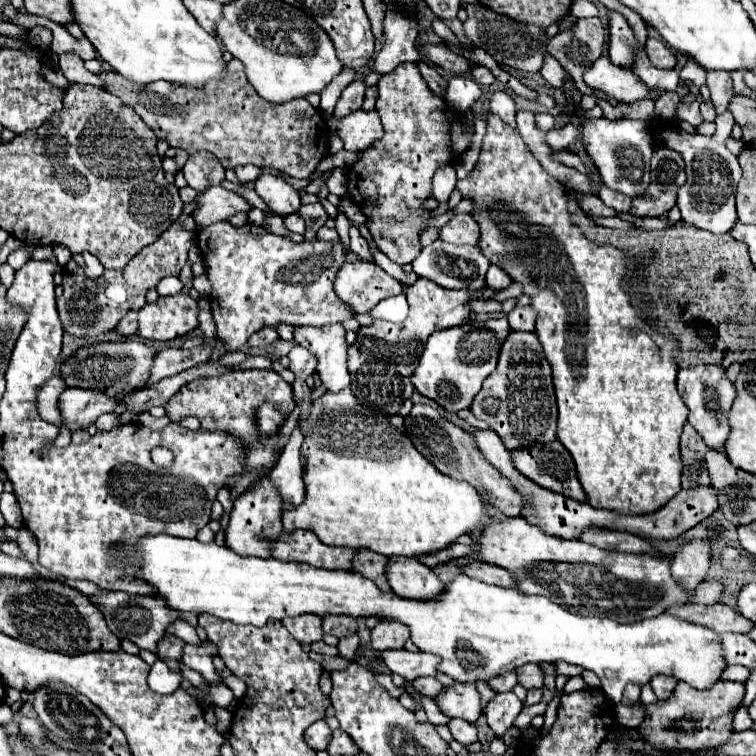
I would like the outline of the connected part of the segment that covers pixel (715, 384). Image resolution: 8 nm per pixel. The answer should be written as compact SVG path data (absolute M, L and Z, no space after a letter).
M698 365L698 367L690 367L690 369L680 369L676 385L678 385L680 397L684 399L684 403L690 409L690 415L688 415L690 425L704 437L704 441L710 449L724 451L724 441L730 433L730 429L728 429L728 411L730 411L732 401L736 397L736 389L726 379L724 367Z

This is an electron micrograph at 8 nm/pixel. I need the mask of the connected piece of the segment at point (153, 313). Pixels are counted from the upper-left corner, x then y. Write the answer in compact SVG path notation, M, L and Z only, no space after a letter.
M178 293L178 295L168 295L168 297L160 297L156 303L146 303L140 309L138 315L138 335L142 339L150 339L150 341L170 341L176 337L182 337L186 333L190 333L192 329L198 327L198 301L194 301L188 293Z

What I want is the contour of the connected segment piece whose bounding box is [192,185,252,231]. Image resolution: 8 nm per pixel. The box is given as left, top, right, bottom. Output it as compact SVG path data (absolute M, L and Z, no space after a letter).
M208 187L204 193L196 197L198 209L192 215L196 221L196 231L202 231L204 227L216 223L216 221L226 221L230 215L244 211L248 213L252 207L248 205L246 199L240 195L226 191L224 187Z

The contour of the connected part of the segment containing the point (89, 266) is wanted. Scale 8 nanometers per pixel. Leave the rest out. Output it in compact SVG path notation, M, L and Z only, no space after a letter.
M82 253L82 255L74 255L74 261L86 271L86 275L88 277L94 277L94 279L98 279L98 275L100 273L104 273L104 267L102 267L102 263L94 257L94 255L90 255L90 253Z

